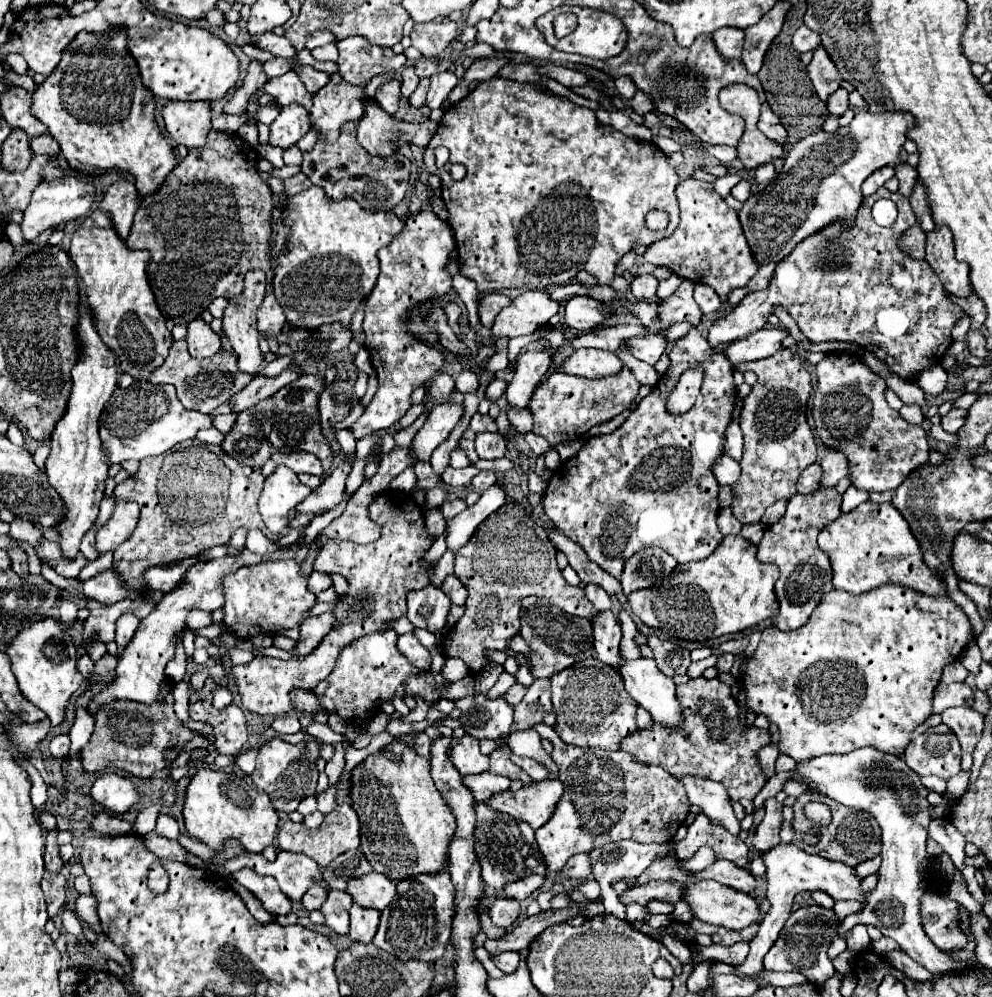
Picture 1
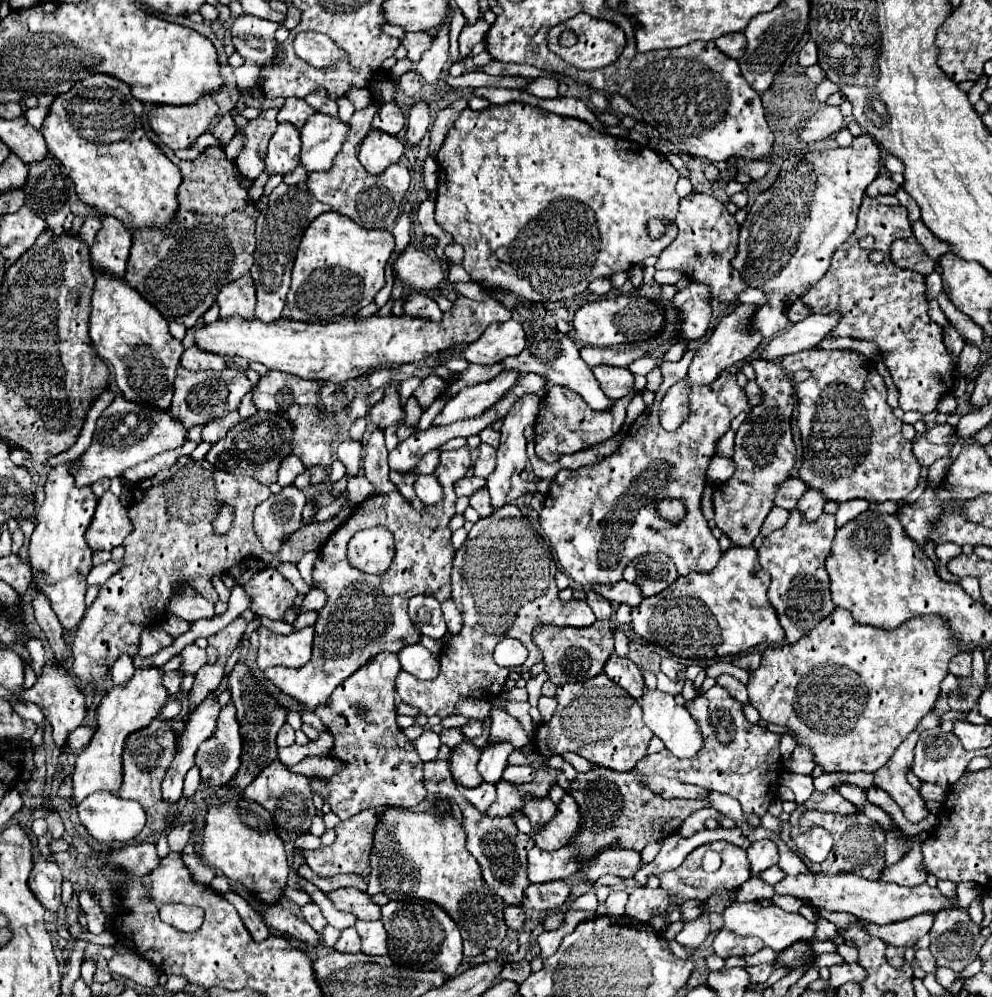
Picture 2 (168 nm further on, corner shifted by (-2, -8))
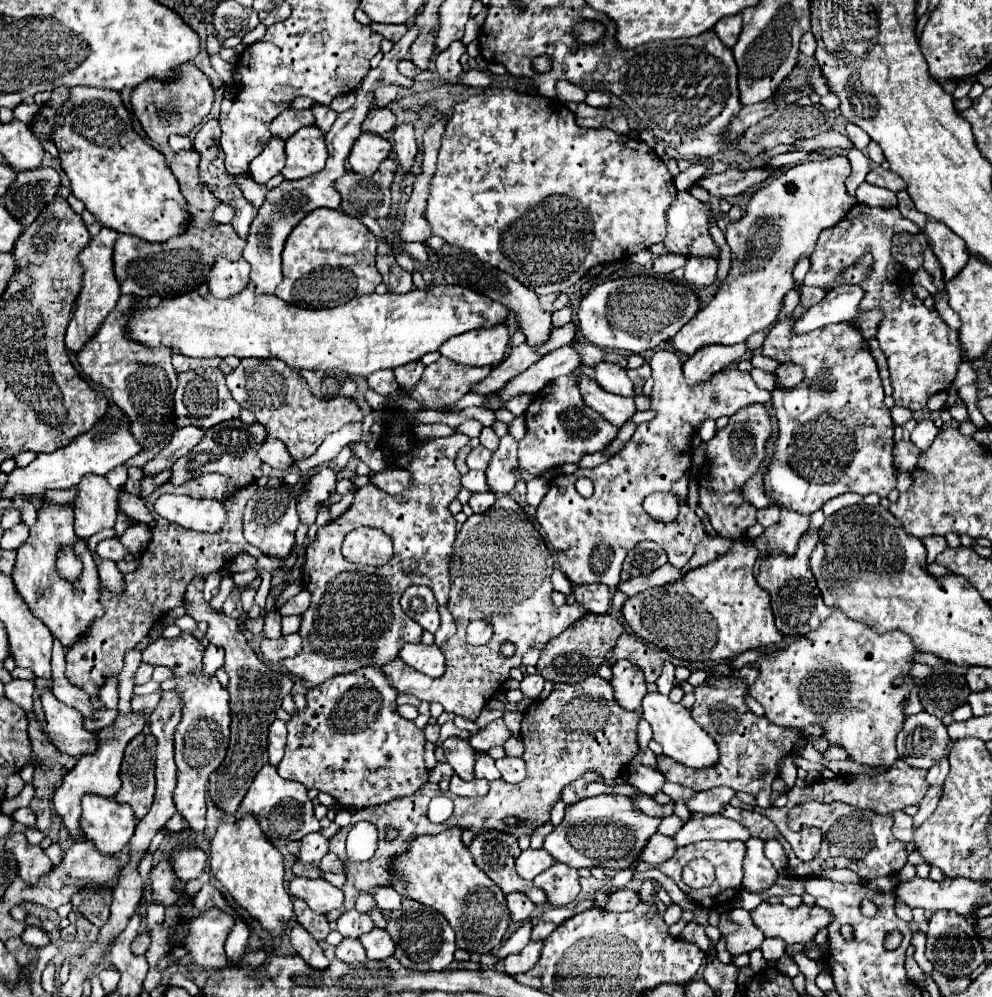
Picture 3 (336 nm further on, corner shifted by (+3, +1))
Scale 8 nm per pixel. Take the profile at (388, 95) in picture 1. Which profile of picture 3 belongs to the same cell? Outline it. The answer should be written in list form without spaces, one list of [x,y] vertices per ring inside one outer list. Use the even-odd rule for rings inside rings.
[[[372,108],[368,112],[368,118],[362,124],[362,130],[376,136],[388,136],[388,132],[392,132],[394,126],[396,126],[396,116],[388,108],[382,110]]]

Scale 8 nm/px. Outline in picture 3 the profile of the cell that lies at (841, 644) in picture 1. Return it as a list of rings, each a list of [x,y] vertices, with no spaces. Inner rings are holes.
[[[838,608],[832,612],[824,624],[806,634],[802,640],[790,644],[786,650],[770,652],[766,658],[758,660],[760,676],[750,686],[750,696],[762,704],[764,716],[786,728],[806,728],[808,724],[818,724],[826,730],[830,744],[840,744],[846,748],[848,756],[858,764],[868,766],[892,766],[898,760],[896,736],[904,724],[904,698],[914,688],[908,670],[914,666],[912,656],[916,648],[904,632],[876,634],[866,624],[848,620]]]

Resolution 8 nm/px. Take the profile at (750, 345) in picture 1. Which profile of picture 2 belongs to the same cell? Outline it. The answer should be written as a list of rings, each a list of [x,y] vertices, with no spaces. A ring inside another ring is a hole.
[[[809,315],[807,319],[789,325],[785,333],[777,333],[761,349],[761,359],[779,359],[803,349],[815,347],[839,321],[839,315]]]

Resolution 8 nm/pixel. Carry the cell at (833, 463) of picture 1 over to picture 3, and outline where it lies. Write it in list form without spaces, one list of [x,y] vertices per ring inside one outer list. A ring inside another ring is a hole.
[[[782,508],[778,524],[772,528],[766,528],[754,540],[754,546],[758,548],[758,558],[776,556],[776,554],[792,556],[800,536],[808,530],[808,522],[810,522],[810,516],[802,516]]]

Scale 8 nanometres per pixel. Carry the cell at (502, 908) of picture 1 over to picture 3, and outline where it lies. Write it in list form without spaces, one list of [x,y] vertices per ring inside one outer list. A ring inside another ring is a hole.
[[[512,892],[512,894],[506,896],[506,900],[508,900],[510,918],[514,922],[526,922],[532,916],[534,908],[536,908],[534,902],[526,894],[522,894],[522,892]]]

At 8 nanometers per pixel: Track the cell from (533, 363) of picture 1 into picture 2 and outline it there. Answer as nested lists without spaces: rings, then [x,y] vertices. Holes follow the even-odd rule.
[[[525,395],[521,397],[519,401],[513,403],[511,411],[507,413],[507,417],[503,419],[503,427],[501,427],[501,445],[497,449],[497,467],[495,471],[487,477],[487,489],[491,493],[491,505],[495,511],[499,511],[501,507],[505,507],[507,503],[511,503],[513,499],[521,497],[523,493],[533,493],[535,491],[535,483],[527,483],[527,481],[521,481],[519,473],[525,469],[527,465],[527,453],[525,453],[525,427],[533,425],[535,419],[537,419],[537,411],[539,411],[539,401],[541,397],[533,397],[533,395]]]

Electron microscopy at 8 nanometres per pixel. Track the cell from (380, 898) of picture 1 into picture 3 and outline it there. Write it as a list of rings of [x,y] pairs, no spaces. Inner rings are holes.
[[[292,878],[288,882],[288,894],[292,898],[304,900],[314,912],[320,912],[320,914],[328,914],[330,910],[340,908],[344,900],[342,890],[322,878],[316,878],[316,880]]]

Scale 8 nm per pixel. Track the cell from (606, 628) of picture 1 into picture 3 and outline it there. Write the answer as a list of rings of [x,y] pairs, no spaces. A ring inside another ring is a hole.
[[[620,660],[614,664],[612,672],[614,672],[614,678],[610,684],[614,688],[616,702],[628,712],[638,710],[642,698],[646,696],[646,680],[640,668],[636,668],[628,660]]]

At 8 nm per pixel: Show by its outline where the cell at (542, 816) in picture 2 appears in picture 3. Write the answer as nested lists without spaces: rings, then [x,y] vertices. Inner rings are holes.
[[[548,822],[548,824],[544,824],[544,826],[540,826],[540,828],[536,828],[534,830],[534,834],[532,834],[532,848],[534,850],[540,850],[542,848],[542,844],[544,844],[544,838],[552,832],[552,822]]]

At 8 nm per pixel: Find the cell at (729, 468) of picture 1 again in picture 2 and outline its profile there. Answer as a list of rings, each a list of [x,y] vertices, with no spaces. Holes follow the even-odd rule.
[[[715,455],[713,461],[709,463],[707,479],[709,479],[711,485],[721,485],[723,481],[727,481],[727,477],[729,477],[733,471],[735,471],[735,463],[733,463],[733,459]]]

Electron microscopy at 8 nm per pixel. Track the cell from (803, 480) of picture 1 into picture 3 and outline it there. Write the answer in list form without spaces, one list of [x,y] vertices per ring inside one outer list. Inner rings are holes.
[[[756,472],[756,476],[752,476],[752,480],[748,480],[748,484],[744,484],[744,500],[750,500],[752,506],[756,506],[758,510],[774,504],[774,500],[770,500],[764,494],[764,486],[762,486],[762,472]]]

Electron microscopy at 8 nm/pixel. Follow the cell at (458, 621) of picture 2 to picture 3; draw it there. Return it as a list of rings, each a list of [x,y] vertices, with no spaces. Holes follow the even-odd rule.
[[[440,608],[440,628],[438,628],[438,632],[434,634],[436,636],[436,640],[434,640],[434,644],[436,646],[442,646],[442,644],[446,644],[446,640],[448,638],[452,638],[456,634],[456,624],[454,624],[454,618],[452,618],[452,614],[448,612],[448,608]]]

